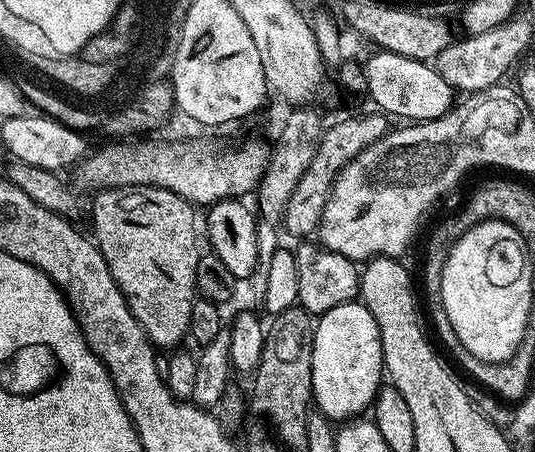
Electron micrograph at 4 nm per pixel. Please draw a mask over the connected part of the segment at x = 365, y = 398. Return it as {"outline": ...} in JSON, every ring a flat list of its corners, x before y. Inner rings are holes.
{"outline":[[362,302,333,306,333,310,318,317,311,347,311,391,318,411,324,412,326,416,335,420,356,417,362,413,359,412,362,408,370,409,372,407,375,394,379,391,384,380,383,351,381,350,377,322]]}

